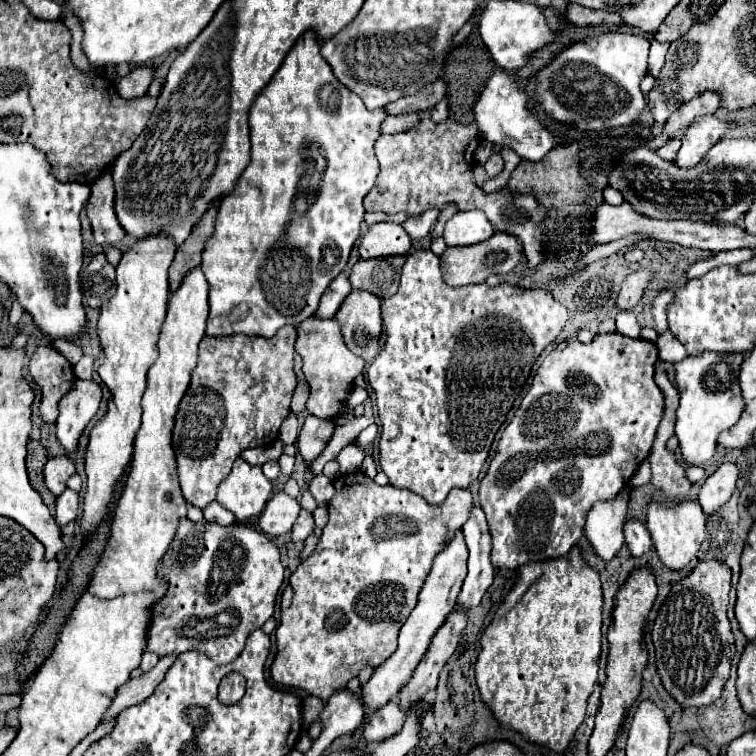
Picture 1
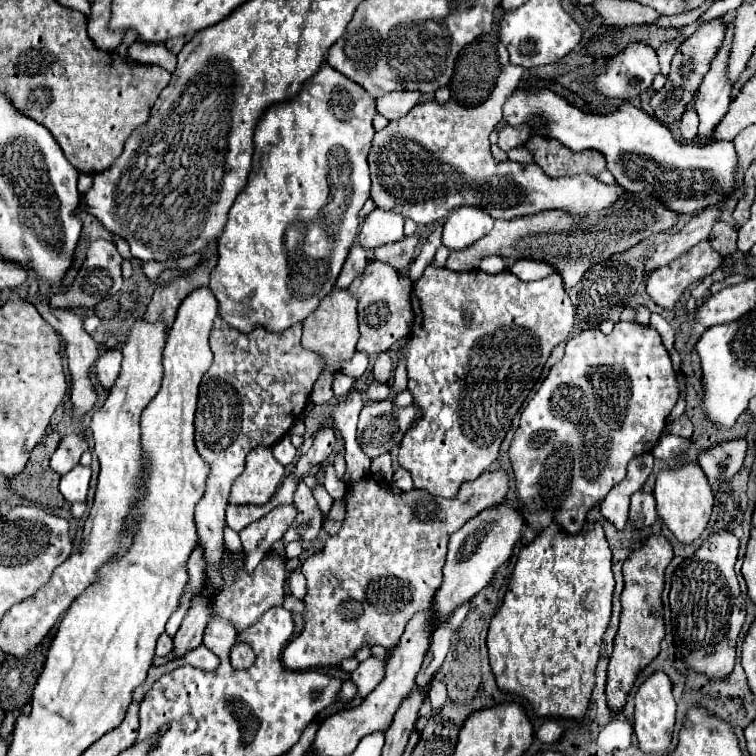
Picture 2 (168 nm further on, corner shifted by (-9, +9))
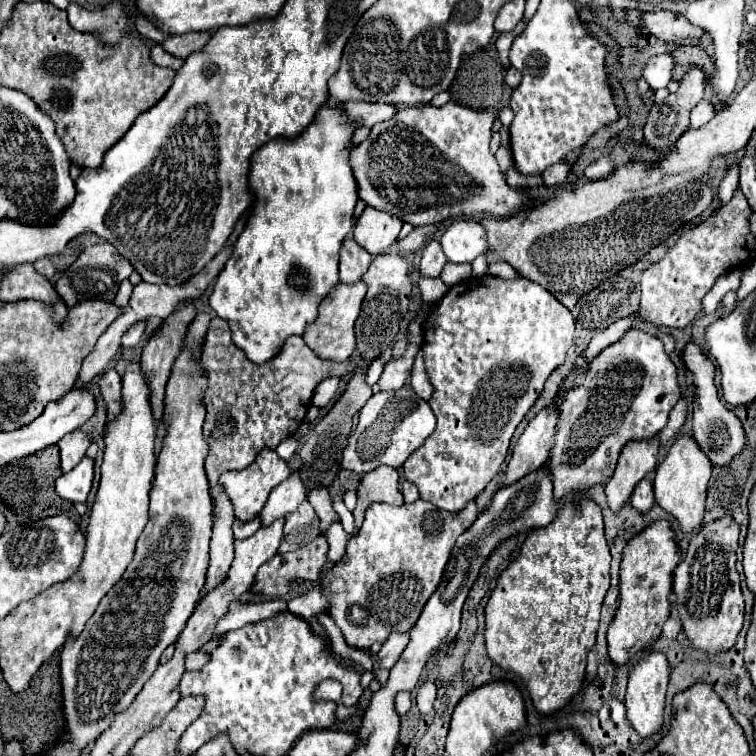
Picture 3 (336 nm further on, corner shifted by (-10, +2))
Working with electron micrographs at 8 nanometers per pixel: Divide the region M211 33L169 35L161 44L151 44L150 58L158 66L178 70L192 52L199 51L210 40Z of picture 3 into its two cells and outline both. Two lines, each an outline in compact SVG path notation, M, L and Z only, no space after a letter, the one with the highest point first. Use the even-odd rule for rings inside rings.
M186 33L186 35L169 35L161 42L162 48L172 56L185 60L192 52L199 51L210 40L211 33Z
M158 43L151 44L150 58L154 64L166 68L172 68L172 70L178 70L184 64L184 61L181 60L181 58L172 56L172 54L166 52L166 50L162 48L162 45Z

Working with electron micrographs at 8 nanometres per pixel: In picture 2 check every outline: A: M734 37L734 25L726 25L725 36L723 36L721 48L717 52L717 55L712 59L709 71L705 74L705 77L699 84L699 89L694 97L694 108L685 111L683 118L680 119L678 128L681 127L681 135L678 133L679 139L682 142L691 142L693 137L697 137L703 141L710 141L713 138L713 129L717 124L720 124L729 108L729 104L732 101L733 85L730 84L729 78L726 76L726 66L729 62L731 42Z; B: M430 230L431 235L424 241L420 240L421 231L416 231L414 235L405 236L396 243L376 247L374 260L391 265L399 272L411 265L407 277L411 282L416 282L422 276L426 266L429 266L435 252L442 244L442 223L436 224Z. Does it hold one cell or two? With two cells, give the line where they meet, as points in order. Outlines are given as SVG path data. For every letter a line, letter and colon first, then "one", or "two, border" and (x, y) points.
A: two, border (694, 107), (699, 121), (697, 136)
B: two, border (421, 241), (411, 260), (411, 264)

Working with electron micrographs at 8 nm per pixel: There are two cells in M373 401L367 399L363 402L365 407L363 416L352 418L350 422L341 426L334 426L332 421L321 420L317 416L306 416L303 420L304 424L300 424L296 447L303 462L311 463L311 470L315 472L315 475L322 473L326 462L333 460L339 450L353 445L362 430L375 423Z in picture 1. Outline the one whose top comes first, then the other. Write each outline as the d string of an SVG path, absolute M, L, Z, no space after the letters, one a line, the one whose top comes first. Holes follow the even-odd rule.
M367 399L363 402L365 407L365 414L360 417L355 417L342 424L341 426L335 426L331 440L328 441L328 445L324 448L320 457L311 463L311 470L315 472L315 475L322 473L322 468L326 462L330 462L337 456L338 451L344 449L348 445L353 445L358 435L362 430L365 430L367 426L375 423L375 415L372 410L372 399Z
M312 415L306 416L303 423L300 424L296 447L304 460L303 462L313 463L320 457L328 445L328 441L331 440L335 424Z

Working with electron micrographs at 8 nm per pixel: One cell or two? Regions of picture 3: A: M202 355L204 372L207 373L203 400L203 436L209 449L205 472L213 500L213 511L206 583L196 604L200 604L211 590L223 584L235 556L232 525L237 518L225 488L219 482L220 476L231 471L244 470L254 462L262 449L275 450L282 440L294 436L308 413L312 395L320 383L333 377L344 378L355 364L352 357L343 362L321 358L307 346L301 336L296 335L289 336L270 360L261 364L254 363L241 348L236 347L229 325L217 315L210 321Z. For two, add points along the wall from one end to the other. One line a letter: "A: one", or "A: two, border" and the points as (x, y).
A: one

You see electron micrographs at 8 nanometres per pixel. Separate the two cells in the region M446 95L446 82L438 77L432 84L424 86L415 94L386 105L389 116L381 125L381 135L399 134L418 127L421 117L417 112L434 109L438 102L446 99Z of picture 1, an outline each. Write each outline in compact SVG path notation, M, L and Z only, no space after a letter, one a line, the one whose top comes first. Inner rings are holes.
M438 77L432 84L424 86L415 94L399 98L397 102L386 105L388 115L398 115L407 112L422 112L434 109L438 102L445 100L447 95L447 85L443 78Z
M416 112L400 113L389 115L383 125L381 125L381 135L399 134L418 127L421 117Z

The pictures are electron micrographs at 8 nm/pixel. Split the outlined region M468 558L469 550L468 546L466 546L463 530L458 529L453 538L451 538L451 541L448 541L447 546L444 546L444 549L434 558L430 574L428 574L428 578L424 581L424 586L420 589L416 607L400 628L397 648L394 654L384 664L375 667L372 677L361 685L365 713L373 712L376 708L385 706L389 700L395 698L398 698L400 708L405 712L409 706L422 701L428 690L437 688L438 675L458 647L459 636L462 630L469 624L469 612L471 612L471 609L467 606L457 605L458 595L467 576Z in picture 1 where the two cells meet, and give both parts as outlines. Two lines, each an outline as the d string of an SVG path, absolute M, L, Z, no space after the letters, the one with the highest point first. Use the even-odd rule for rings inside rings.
M458 529L451 541L448 541L447 546L444 546L444 549L434 558L430 574L420 589L416 607L400 628L394 654L384 664L375 667L372 677L361 685L365 713L373 712L376 708L385 706L389 700L398 698L400 689L407 684L408 679L416 671L416 667L426 653L432 637L448 617L449 611L457 607L457 598L467 576L468 558L469 550L466 546L463 530Z
M457 605L449 611L448 617L432 637L416 671L408 679L407 684L400 689L398 701L402 711L405 712L409 706L422 701L428 690L437 688L438 675L458 647L462 630L469 624L469 612L471 609L462 605Z

